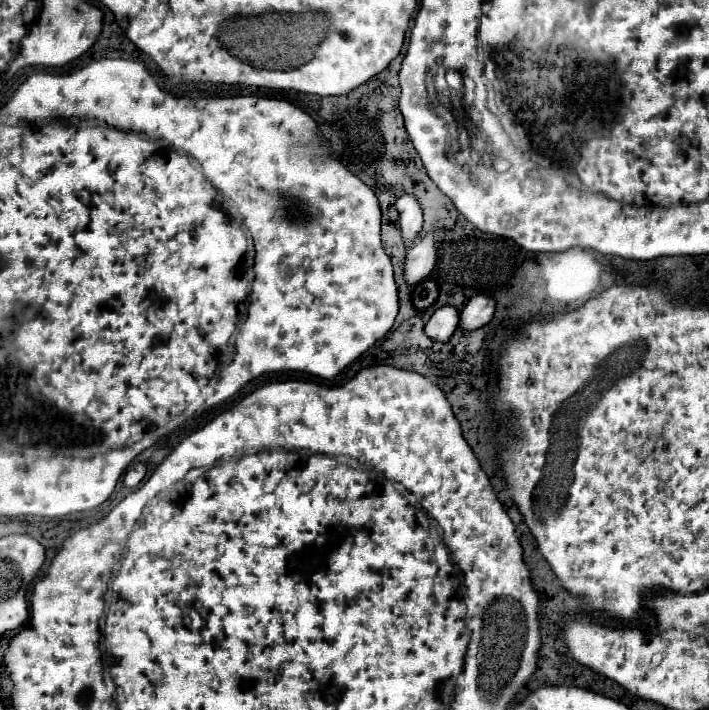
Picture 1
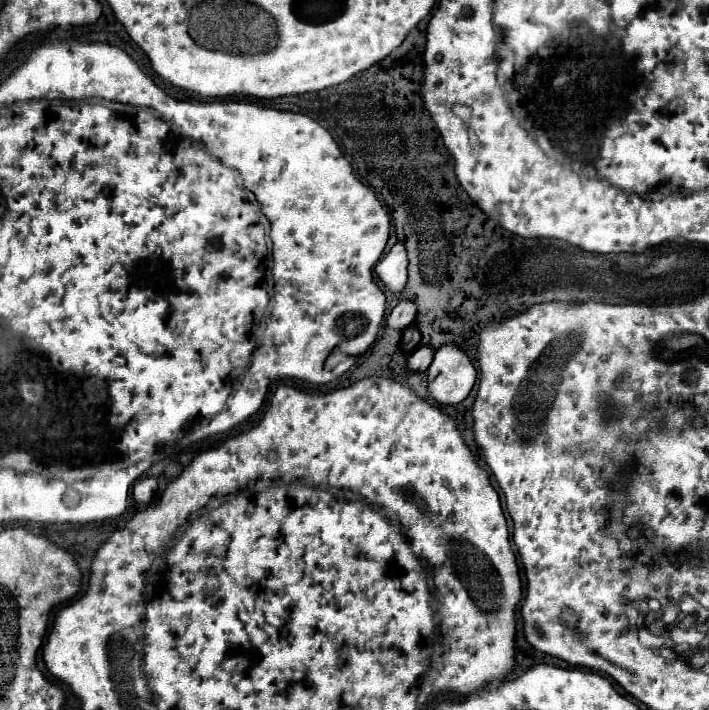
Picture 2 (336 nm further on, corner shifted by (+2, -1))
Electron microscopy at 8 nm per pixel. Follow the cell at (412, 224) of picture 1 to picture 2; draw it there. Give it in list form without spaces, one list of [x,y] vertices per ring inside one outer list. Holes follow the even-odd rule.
[[[401,241],[375,265],[379,281],[393,293],[401,293],[407,283],[407,251]]]

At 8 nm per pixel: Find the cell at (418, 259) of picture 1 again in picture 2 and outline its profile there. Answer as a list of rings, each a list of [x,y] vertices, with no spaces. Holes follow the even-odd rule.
[[[401,299],[393,311],[387,317],[387,325],[393,329],[403,331],[405,327],[409,327],[415,321],[415,313],[417,313],[417,303],[413,299]]]

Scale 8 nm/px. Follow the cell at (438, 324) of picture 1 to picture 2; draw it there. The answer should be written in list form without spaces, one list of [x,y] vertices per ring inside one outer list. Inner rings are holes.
[[[421,345],[417,351],[411,353],[411,357],[409,357],[409,369],[413,369],[413,371],[425,371],[431,365],[433,355],[435,355],[433,347]]]

